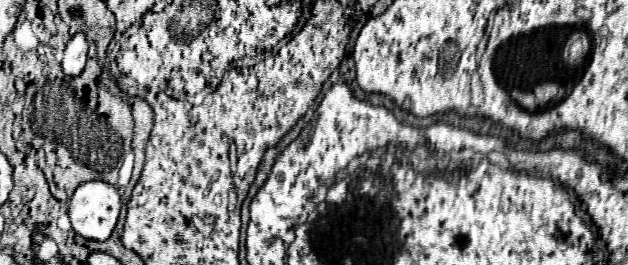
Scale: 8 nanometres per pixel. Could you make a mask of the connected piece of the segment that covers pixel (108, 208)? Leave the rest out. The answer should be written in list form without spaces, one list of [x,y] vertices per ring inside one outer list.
[[[91,180],[79,184],[69,200],[73,230],[87,240],[107,240],[121,210],[119,192],[113,184]]]

